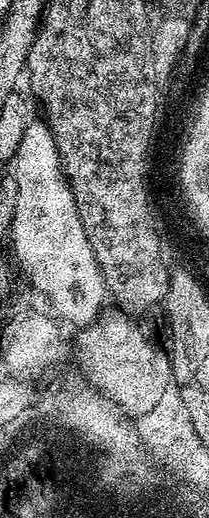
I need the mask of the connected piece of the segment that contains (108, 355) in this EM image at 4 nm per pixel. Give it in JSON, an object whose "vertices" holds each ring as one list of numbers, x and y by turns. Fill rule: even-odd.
{"vertices":[[121,309,114,310,103,310,93,323,77,332,74,355,93,390,107,399,118,399,126,411,146,411,146,407,154,407,154,399,166,387,166,359,146,341,147,335,142,336,137,318]]}

